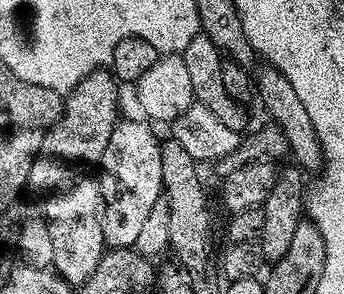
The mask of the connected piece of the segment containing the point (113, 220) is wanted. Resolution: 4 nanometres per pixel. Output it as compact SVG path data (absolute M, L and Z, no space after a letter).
M122 119L111 130L111 139L107 141L107 150L99 165L101 188L105 192L105 242L110 249L128 249L133 246L157 199L163 196L163 158L162 141L148 128L144 119Z

